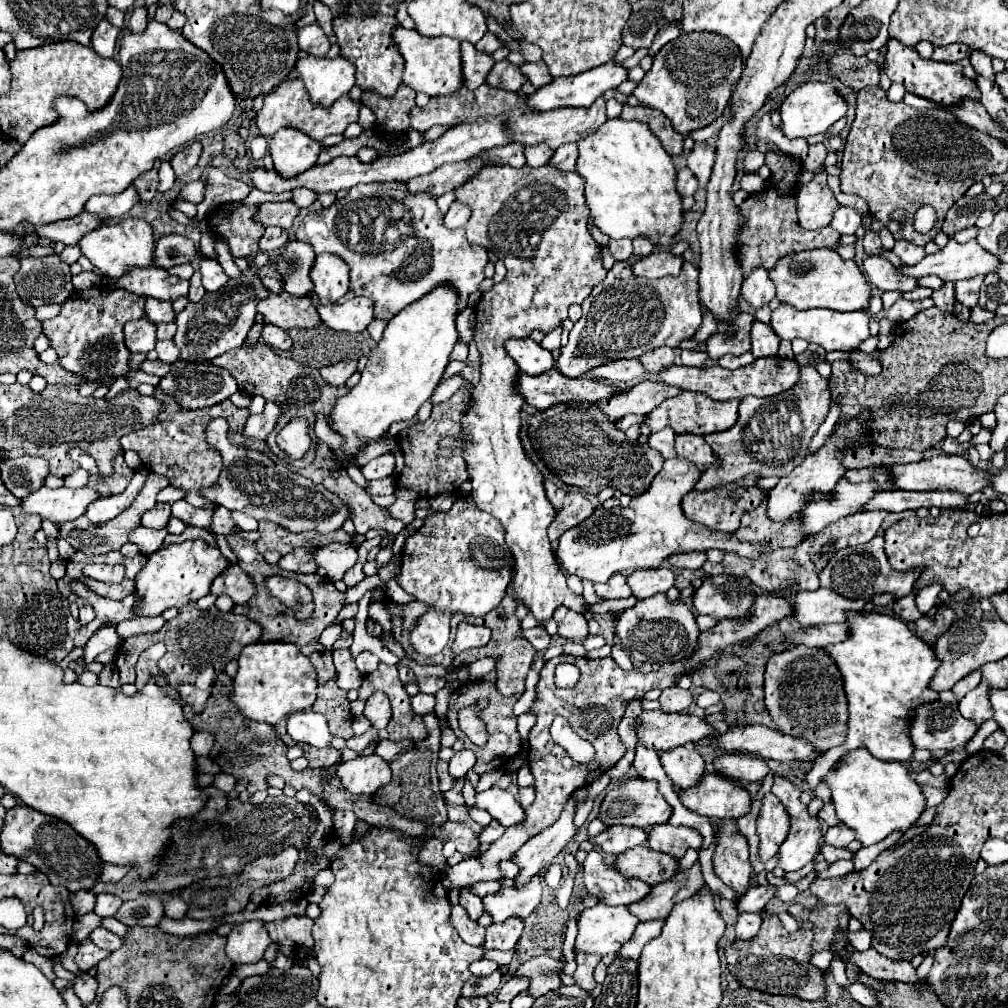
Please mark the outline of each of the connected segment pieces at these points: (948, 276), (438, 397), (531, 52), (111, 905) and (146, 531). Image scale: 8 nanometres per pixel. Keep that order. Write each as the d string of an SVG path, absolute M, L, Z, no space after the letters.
M954 238L948 240L944 248L940 248L936 254L928 254L922 258L920 264L906 266L902 264L898 272L902 276L922 278L936 274L944 282L958 282L974 276L984 276L994 272L994 266L1000 260L994 254L988 254L976 240L970 240L966 244L958 244Z
M452 376L452 378L444 380L444 382L436 388L436 392L432 394L432 404L438 404L438 402L442 402L442 400L448 400L448 396L452 396L452 392L456 392L458 388L462 388L462 384L464 384L464 378L462 378L462 376L460 376L460 380L458 380L458 376Z
M518 40L518 44L520 44L520 54L526 62L538 62L542 58L542 52L536 44L526 44L524 40Z
M102 892L102 894L96 894L96 908L94 908L94 912L98 916L114 916L114 912L120 908L120 904L122 904L120 896Z
M136 528L132 534L130 534L130 542L134 542L142 554L152 554L154 550L160 548L160 544L164 542L168 530L162 528L162 530L154 530L154 528Z

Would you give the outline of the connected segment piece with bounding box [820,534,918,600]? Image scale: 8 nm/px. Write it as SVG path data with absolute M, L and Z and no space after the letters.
M876 534L868 544L860 544L856 548L844 548L832 556L828 566L820 572L820 586L832 588L836 594L846 598L870 598L874 594L892 594L898 598L908 596L918 578L918 572L896 572L890 568L888 558L884 554L884 538Z

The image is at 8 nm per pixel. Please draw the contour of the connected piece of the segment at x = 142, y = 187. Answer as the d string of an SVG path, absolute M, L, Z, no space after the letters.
M160 160L154 164L154 168L150 172L144 172L144 176L138 176L134 180L134 188L138 190L140 202L150 202L156 196L156 188L158 188L158 168L160 168Z

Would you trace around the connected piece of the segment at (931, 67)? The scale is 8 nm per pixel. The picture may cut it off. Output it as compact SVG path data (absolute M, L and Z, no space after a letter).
M890 38L888 46L886 46L886 56L884 56L884 64L882 64L882 72L888 74L888 78L892 82L900 82L906 86L908 92L918 94L922 98L934 100L938 104L956 104L962 98L972 98L972 100L980 100L980 90L976 88L976 82L966 78L962 74L962 64L944 64L944 62L936 62L936 60L924 60L920 58L920 54L906 46L900 44L900 40Z

